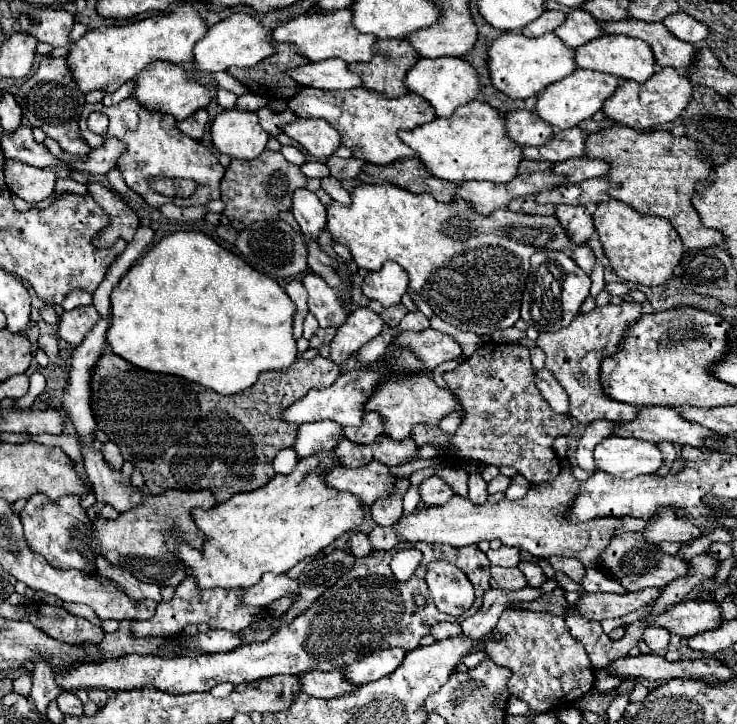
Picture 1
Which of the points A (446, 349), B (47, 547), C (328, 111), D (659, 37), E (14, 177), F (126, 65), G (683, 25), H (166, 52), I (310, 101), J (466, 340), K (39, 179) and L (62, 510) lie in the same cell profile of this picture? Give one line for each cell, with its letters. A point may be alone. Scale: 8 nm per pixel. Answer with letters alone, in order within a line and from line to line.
A
B L
C I
D
E K
F H
G
J

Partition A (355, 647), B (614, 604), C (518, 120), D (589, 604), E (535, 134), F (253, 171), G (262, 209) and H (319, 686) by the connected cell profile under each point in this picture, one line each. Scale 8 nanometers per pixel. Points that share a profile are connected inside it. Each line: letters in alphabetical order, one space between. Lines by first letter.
A
B D
C E
F G
H

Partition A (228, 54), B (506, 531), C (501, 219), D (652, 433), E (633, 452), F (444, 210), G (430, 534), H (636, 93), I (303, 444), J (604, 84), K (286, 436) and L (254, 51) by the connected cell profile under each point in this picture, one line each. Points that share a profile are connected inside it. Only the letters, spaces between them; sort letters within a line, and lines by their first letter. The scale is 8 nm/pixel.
A L
B G
C F
D
E
H
I
J
K

